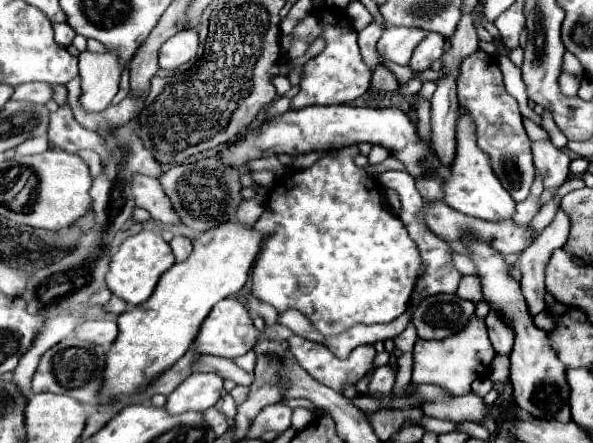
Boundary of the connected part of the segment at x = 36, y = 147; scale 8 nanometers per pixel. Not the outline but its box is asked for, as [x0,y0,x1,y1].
[17,136,49,154]

